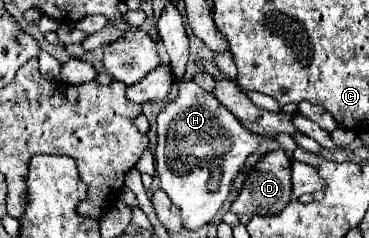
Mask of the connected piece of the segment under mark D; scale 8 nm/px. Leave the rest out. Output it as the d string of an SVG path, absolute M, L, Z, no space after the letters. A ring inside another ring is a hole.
M278 149L268 153L246 177L244 187L236 201L232 203L230 211L236 215L274 215L284 209L286 203L290 203L290 157Z

